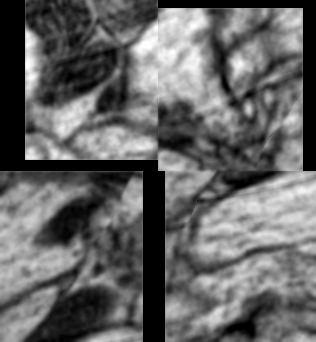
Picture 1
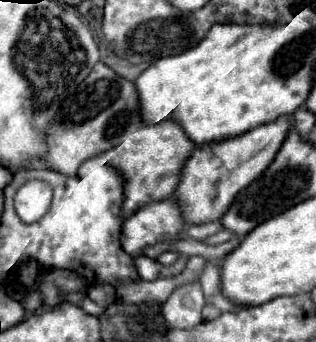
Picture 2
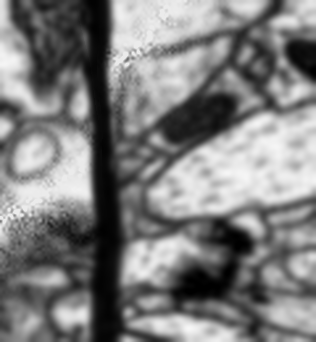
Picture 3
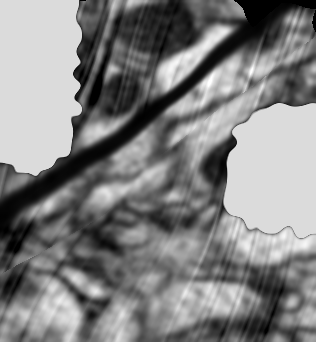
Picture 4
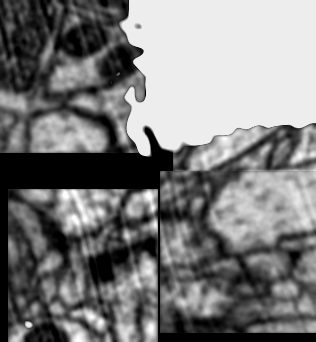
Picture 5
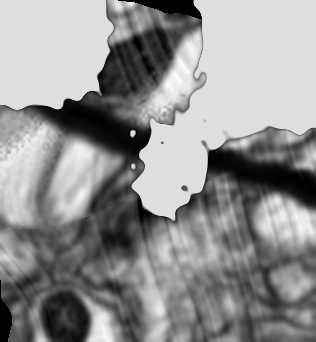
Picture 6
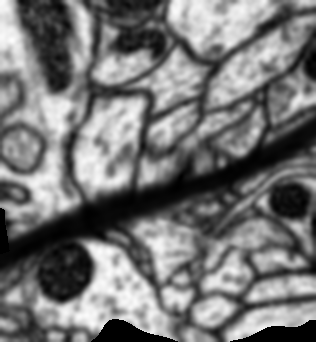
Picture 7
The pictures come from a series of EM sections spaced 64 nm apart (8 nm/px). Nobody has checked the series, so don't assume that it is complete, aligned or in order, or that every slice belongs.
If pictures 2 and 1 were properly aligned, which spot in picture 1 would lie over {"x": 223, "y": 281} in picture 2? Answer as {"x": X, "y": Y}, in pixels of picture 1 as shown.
{"x": 198, "y": 237}

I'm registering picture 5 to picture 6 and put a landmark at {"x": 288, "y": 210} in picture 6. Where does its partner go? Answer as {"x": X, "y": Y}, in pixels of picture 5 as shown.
{"x": 253, "y": 201}

